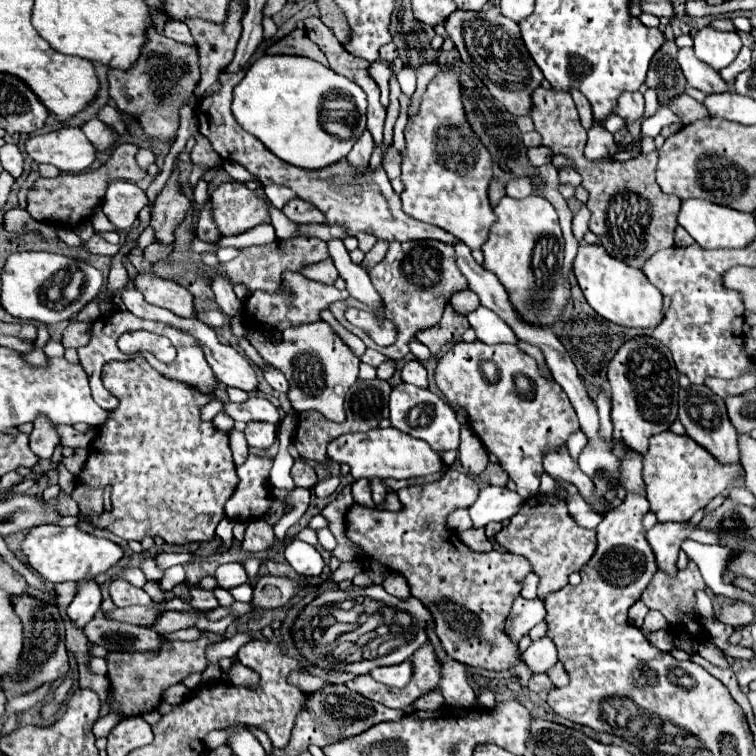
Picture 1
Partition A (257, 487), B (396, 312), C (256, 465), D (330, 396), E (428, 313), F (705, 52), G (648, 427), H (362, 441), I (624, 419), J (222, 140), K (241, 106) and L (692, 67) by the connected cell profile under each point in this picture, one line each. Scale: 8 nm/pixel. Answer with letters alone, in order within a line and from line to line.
A C
B E
D
F
G I
H
J
K
L

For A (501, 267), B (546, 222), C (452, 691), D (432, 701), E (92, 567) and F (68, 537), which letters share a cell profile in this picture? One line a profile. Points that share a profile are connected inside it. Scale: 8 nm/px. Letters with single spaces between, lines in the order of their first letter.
A B
C
D
E F

